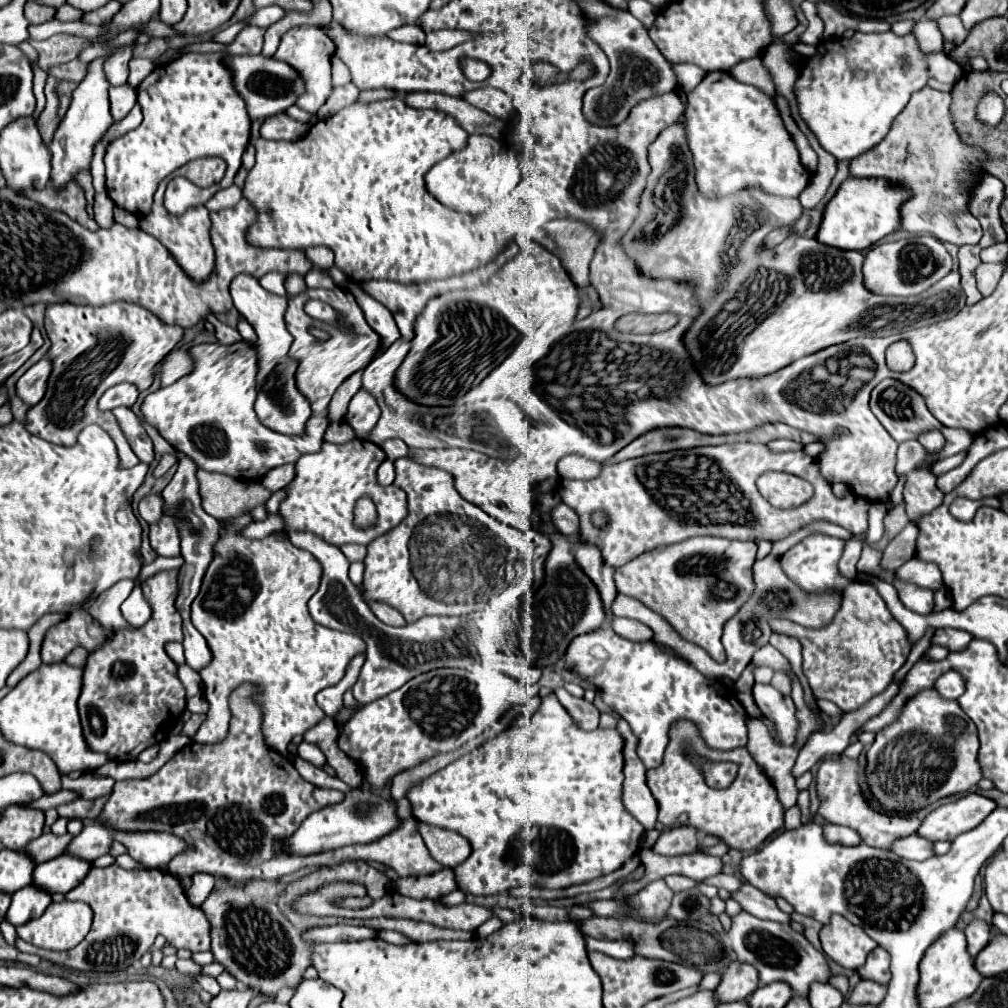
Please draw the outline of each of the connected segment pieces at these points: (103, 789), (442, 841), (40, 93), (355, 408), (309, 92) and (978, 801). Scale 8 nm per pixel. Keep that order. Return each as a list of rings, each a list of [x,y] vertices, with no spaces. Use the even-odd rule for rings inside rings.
[[[82,773],[78,779],[68,779],[66,775],[62,775],[62,789],[74,791],[78,793],[82,799],[98,799],[102,795],[110,795],[114,787],[114,779],[112,777],[100,777],[94,773]]]
[[[418,823],[420,825],[420,833],[422,839],[430,851],[430,855],[448,867],[456,867],[458,863],[462,863],[468,855],[470,855],[470,843],[460,837],[454,831],[448,829],[438,829],[426,823]]]
[[[32,63],[32,69],[34,69],[34,95],[36,95],[34,117],[38,117],[42,113],[42,109],[44,109],[44,103],[46,103],[46,99],[44,99],[44,83],[46,83],[48,75],[36,63]]]
[[[360,389],[350,401],[348,413],[344,419],[346,423],[352,425],[352,429],[356,431],[356,437],[366,437],[366,433],[376,425],[378,417],[380,417],[380,407],[376,399],[364,389]]]
[[[296,25],[292,27],[286,35],[282,35],[280,47],[274,53],[278,61],[290,63],[302,75],[302,81],[306,83],[306,91],[296,99],[296,105],[308,113],[316,113],[320,105],[328,99],[332,91],[332,81],[330,81],[330,57],[334,55],[334,41],[326,35],[324,27],[314,27],[314,25]]]
[[[966,793],[958,801],[934,809],[918,833],[930,841],[954,841],[960,833],[978,827],[994,809],[996,801],[980,793]]]

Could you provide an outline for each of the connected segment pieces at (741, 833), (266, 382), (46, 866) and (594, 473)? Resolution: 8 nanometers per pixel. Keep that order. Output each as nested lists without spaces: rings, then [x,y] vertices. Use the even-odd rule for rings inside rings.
[[[680,720],[670,729],[670,743],[664,753],[664,761],[660,767],[646,771],[648,787],[658,801],[660,813],[658,821],[670,829],[678,823],[678,817],[682,813],[688,813],[688,825],[696,827],[698,831],[704,831],[708,835],[716,835],[722,839],[728,847],[738,851],[756,851],[758,845],[766,841],[768,835],[784,827],[784,807],[778,801],[778,793],[772,787],[770,779],[762,771],[762,767],[752,759],[746,747],[738,747],[734,751],[712,751],[704,745],[700,739],[694,723],[688,720]],[[682,743],[694,743],[696,749],[702,753],[702,759],[718,763],[718,761],[732,761],[738,765],[738,775],[726,789],[710,789],[706,785],[704,773],[700,767],[696,767],[688,757],[682,755]]]
[[[236,275],[230,283],[230,293],[234,299],[234,307],[248,319],[248,323],[254,327],[258,341],[258,375],[256,375],[256,387],[258,387],[258,399],[256,399],[256,413],[262,425],[266,425],[272,431],[286,433],[286,435],[300,435],[304,429],[306,419],[312,415],[310,403],[304,399],[304,395],[296,389],[294,373],[296,373],[296,361],[288,357],[288,349],[292,343],[292,337],[286,331],[284,325],[284,311],[288,305],[286,297],[268,293],[260,287],[258,279],[252,275]]]
[[[60,855],[46,863],[38,863],[32,873],[32,885],[48,893],[68,893],[88,873],[90,861]]]
[[[564,455],[558,461],[558,473],[562,479],[592,479],[598,477],[602,471],[602,463],[600,461],[592,461],[586,459],[582,455]]]

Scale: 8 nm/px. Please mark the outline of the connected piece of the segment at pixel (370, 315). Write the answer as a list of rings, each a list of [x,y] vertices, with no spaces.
[[[348,281],[348,283],[346,283],[346,289],[350,289],[350,291],[354,293],[358,305],[362,307],[362,311],[364,311],[364,315],[366,315],[366,321],[368,321],[370,325],[374,325],[376,333],[380,333],[380,337],[382,337],[382,349],[390,347],[390,343],[394,343],[394,341],[400,337],[398,327],[396,327],[390,311],[388,311],[382,303],[374,301],[370,295],[366,295],[364,291],[358,291],[358,283]]]

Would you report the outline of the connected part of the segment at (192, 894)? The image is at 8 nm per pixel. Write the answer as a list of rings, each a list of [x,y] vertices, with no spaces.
[[[196,873],[196,875],[192,875],[192,887],[186,891],[188,899],[194,905],[200,905],[200,897],[204,897],[204,891],[210,891],[212,887],[214,887],[214,875]]]

